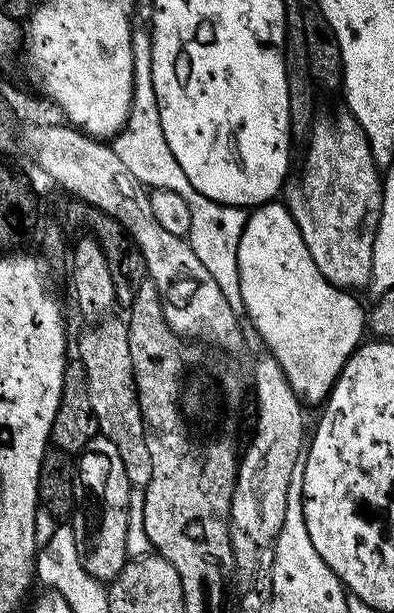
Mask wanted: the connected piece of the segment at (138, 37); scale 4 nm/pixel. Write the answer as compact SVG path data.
M136 27L131 34L134 66L134 90L131 99L131 109L127 122L120 132L113 137L113 147L117 158L129 169L129 174L137 178L148 190L160 188L173 190L173 194L181 194L181 198L189 204L191 225L187 231L186 240L191 244L193 254L201 258L205 270L213 282L217 282L221 294L225 294L225 302L236 310L242 309L241 282L237 270L237 246L241 242L241 234L245 230L249 212L245 208L235 208L232 204L218 204L215 200L205 198L189 178L185 178L185 170L177 166L177 158L173 158L173 150L169 150L169 142L165 142L165 130L161 130L161 114L159 103L153 90L152 78L152 46L148 29Z

